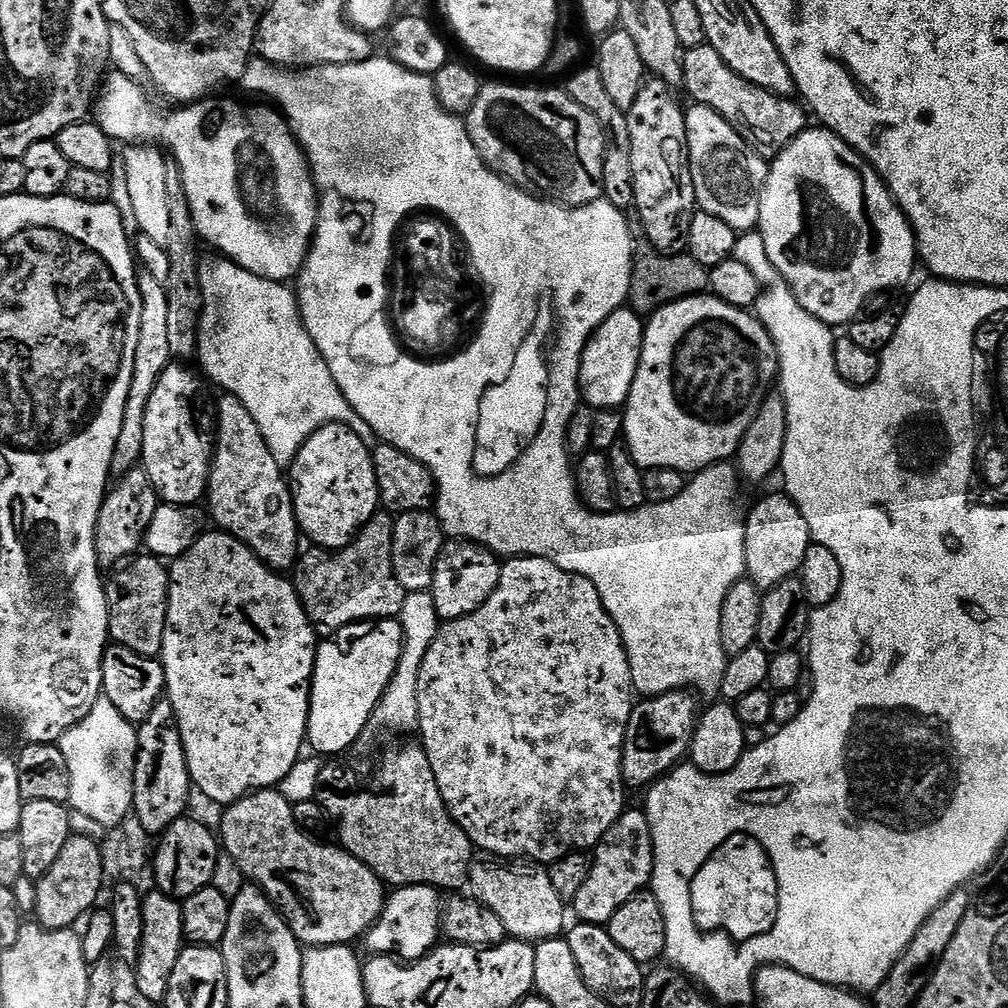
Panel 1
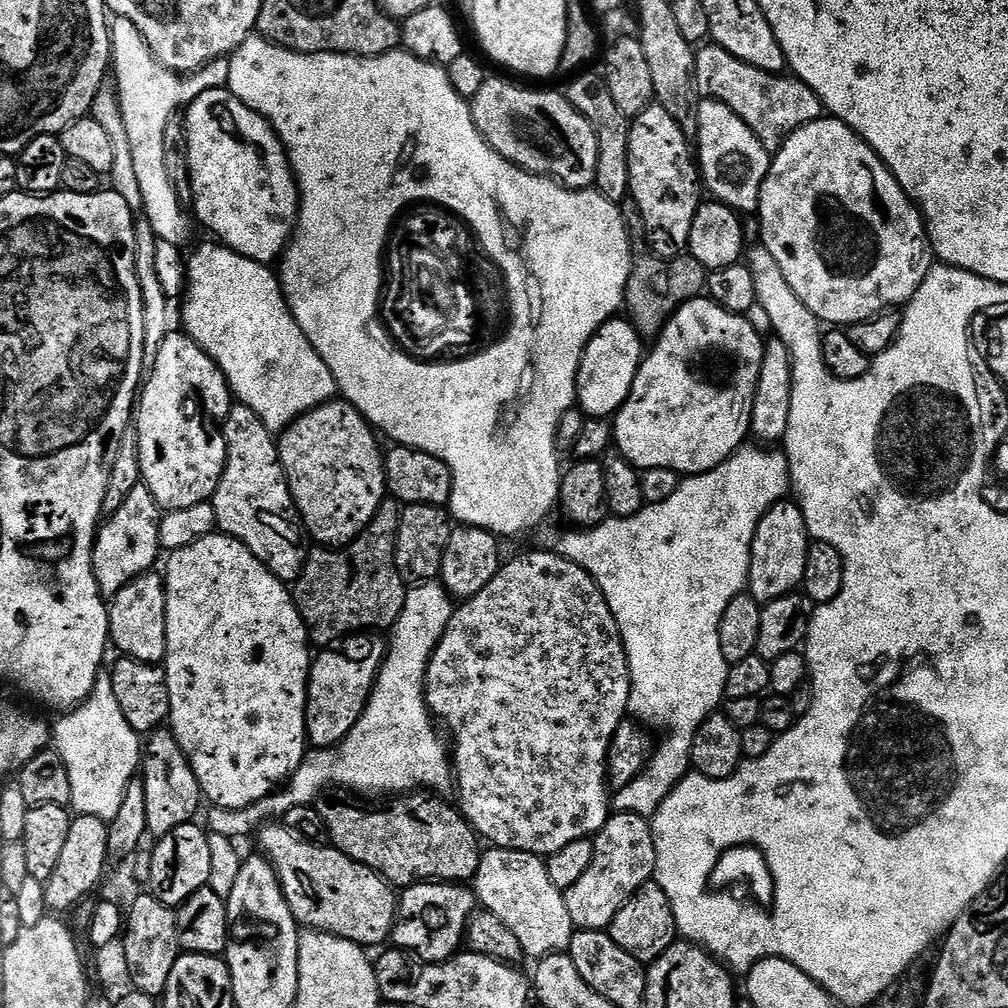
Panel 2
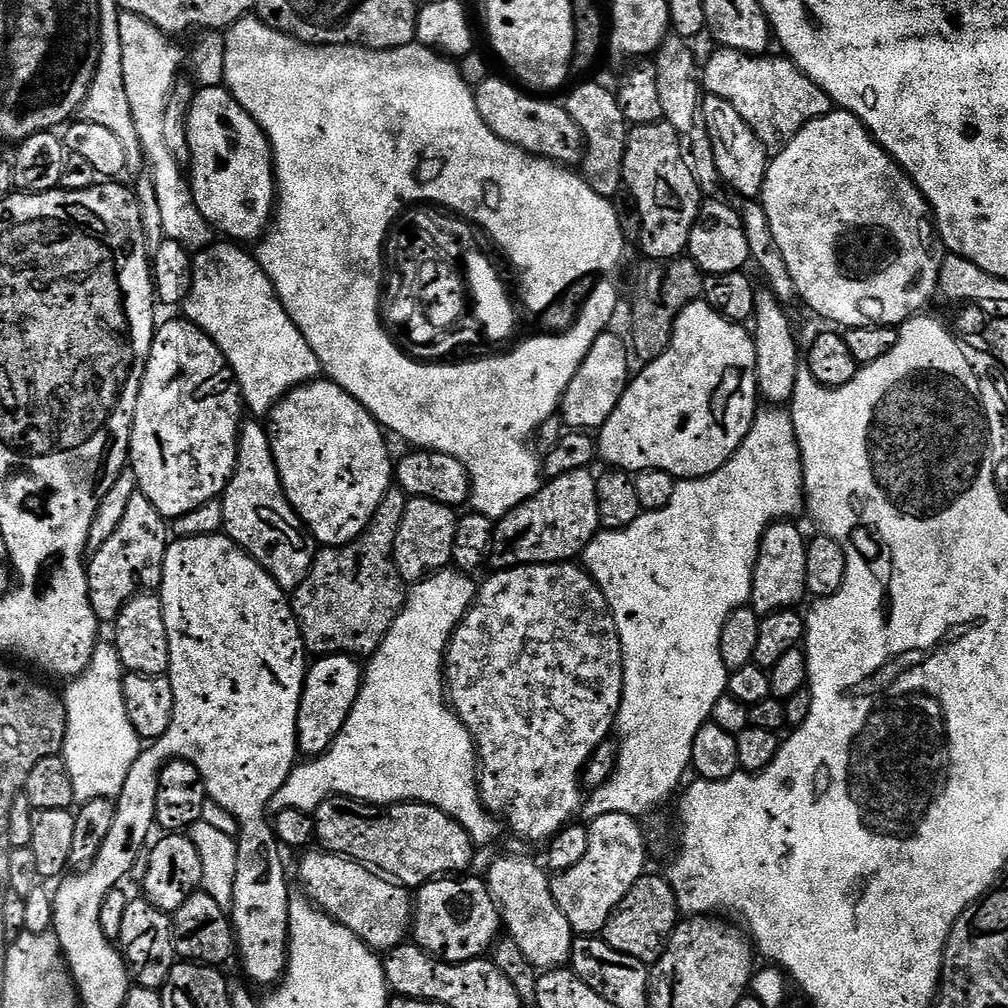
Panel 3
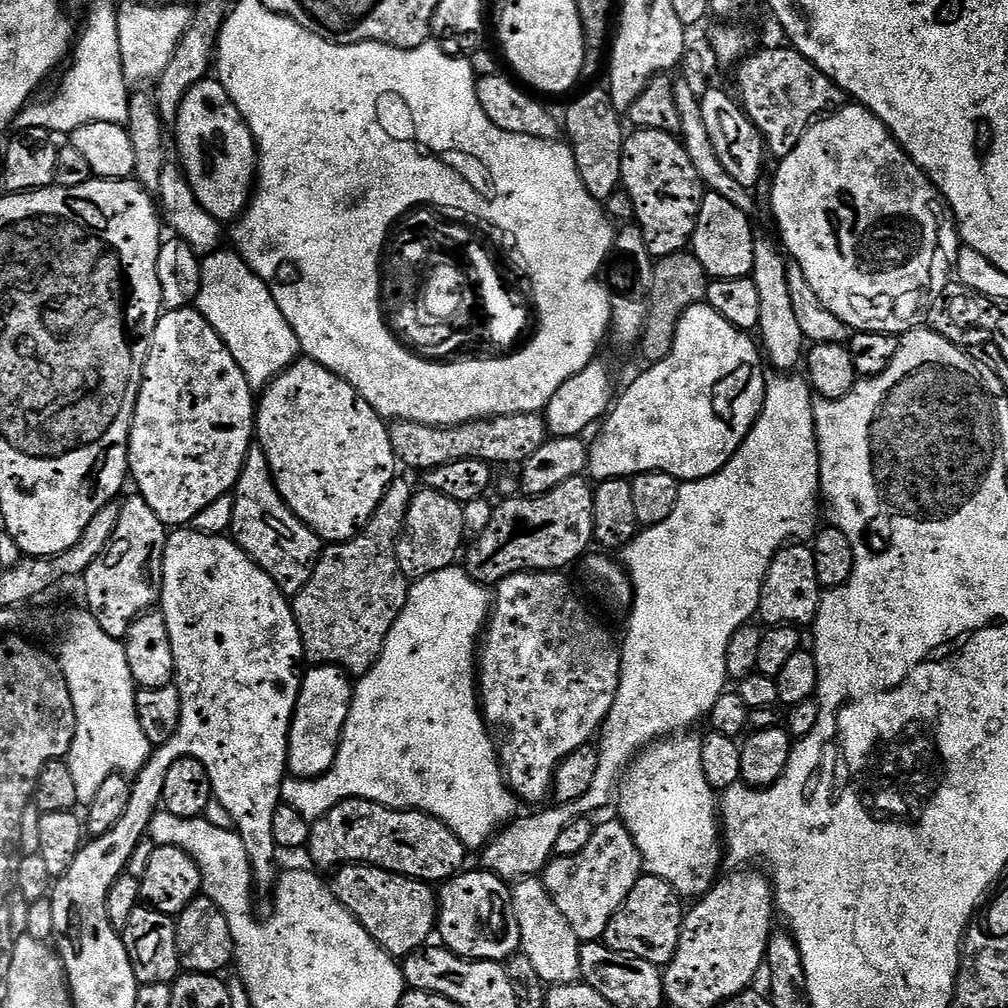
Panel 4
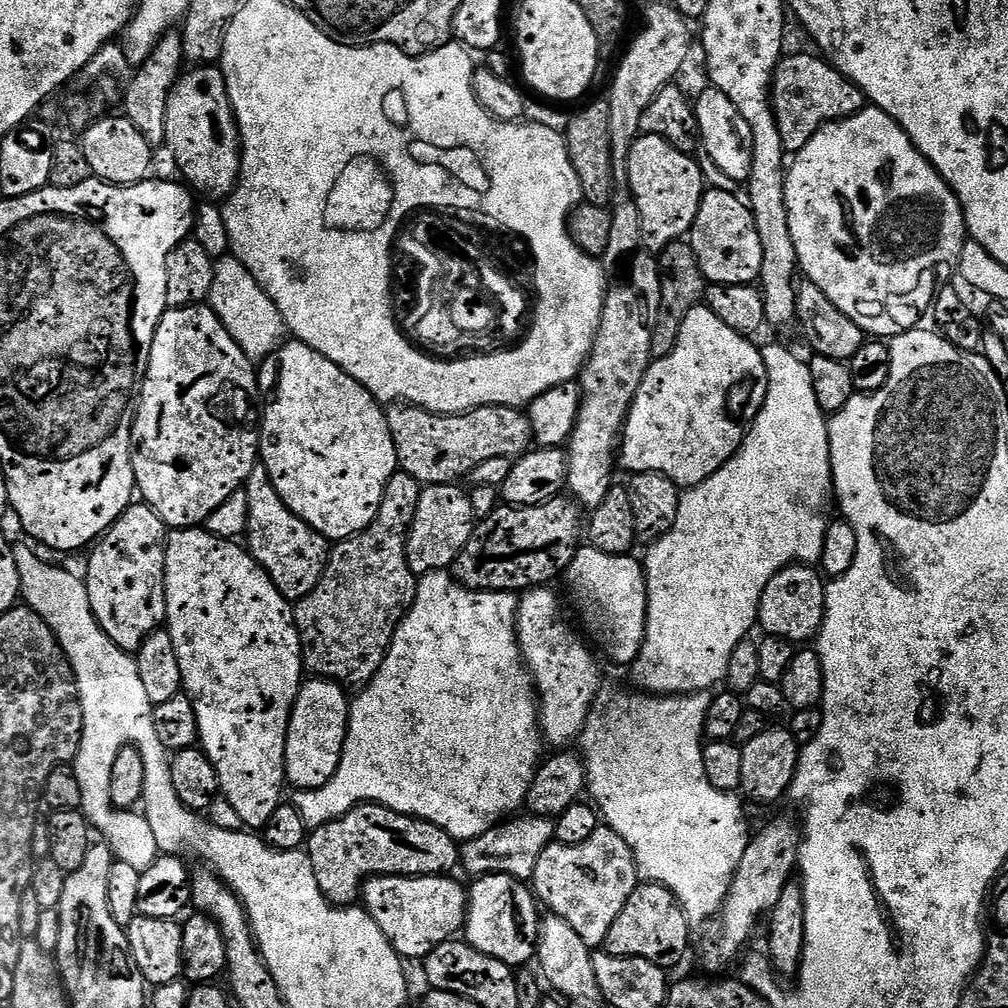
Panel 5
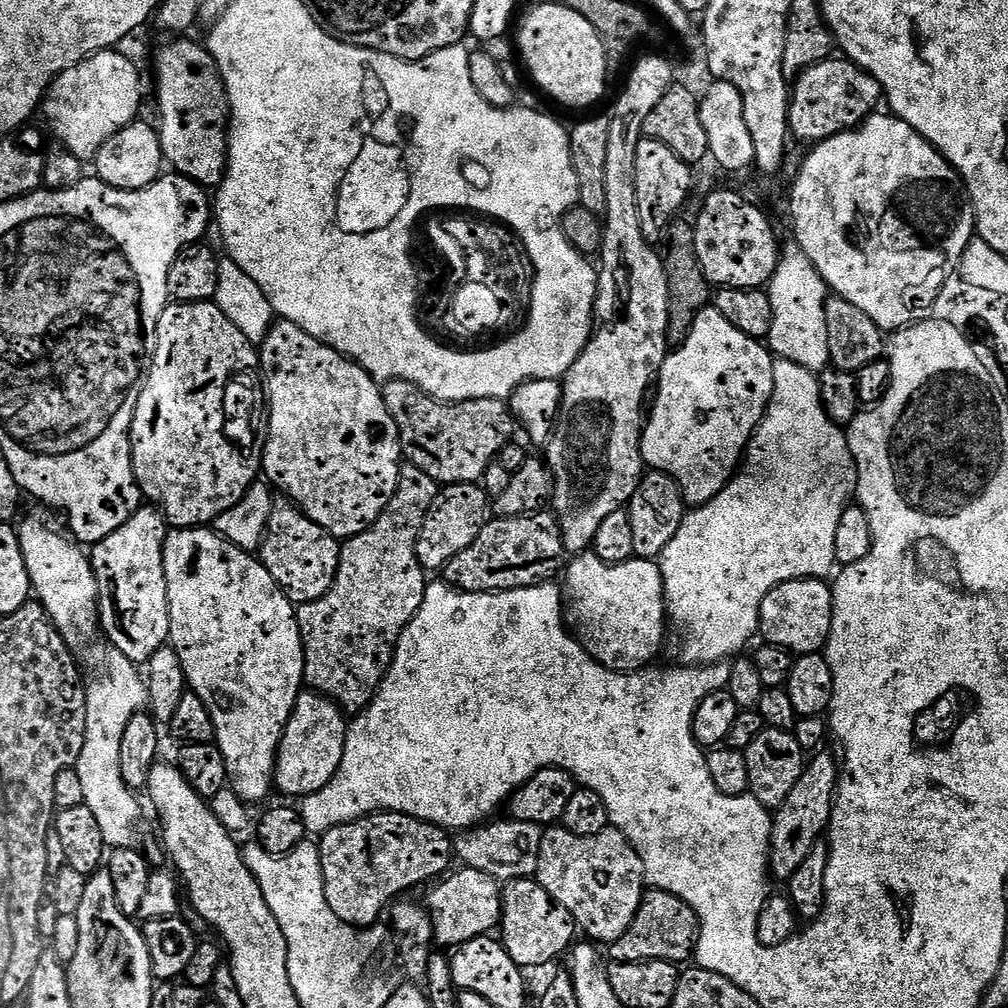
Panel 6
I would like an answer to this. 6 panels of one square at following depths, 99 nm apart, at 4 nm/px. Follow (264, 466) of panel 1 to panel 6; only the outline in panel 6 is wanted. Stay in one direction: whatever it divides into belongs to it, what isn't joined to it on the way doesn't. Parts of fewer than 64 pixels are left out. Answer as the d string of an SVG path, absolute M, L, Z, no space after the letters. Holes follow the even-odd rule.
M276 502L272 505L268 529L264 531L264 540L258 549L258 559L266 566L266 570L270 570L270 578L274 578L276 585L282 589L286 598L291 600L293 605L309 604L322 598L322 594L326 594L326 590L330 590L330 586L338 574L341 541L337 537L330 536L327 530L318 526L309 516L304 515L295 504L283 503Z

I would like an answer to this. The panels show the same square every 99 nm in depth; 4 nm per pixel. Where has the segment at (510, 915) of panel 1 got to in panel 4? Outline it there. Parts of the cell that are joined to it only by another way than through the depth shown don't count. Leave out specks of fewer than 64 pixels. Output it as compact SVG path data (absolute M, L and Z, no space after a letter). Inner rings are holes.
M529 878L526 880L515 881L511 885L512 901L514 902L514 910L518 914L518 926L520 927L520 947L526 954L526 958L530 958L530 963L538 970L538 978L542 978L545 985L553 984L574 984L580 980L580 963L578 962L578 954L580 953L581 941L574 934L574 930L570 930L570 922L566 922L566 918L562 918L562 910L558 910L558 906L554 906L552 896L546 890L543 879Z

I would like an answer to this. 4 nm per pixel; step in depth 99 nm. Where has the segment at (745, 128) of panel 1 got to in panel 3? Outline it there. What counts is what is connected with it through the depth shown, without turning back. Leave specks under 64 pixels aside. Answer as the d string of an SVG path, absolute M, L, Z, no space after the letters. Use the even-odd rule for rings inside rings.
M723 46L717 47L715 50L717 52L702 64L703 91L707 95L717 96L730 102L730 106L734 106L734 110L738 110L742 122L746 122L746 126L750 126L752 133L758 137L769 157L779 154L811 120L822 118L833 111L834 105L829 96L793 60L787 59L783 55L780 55L781 57L772 56L773 54L747 56L745 52Z

